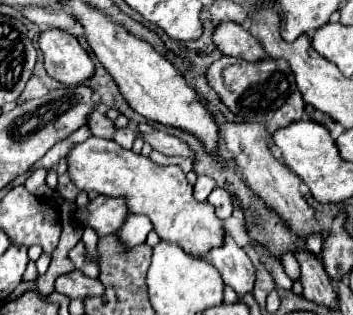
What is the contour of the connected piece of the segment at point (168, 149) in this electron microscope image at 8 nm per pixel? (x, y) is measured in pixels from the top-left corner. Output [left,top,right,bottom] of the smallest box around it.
[139,131,193,159]

